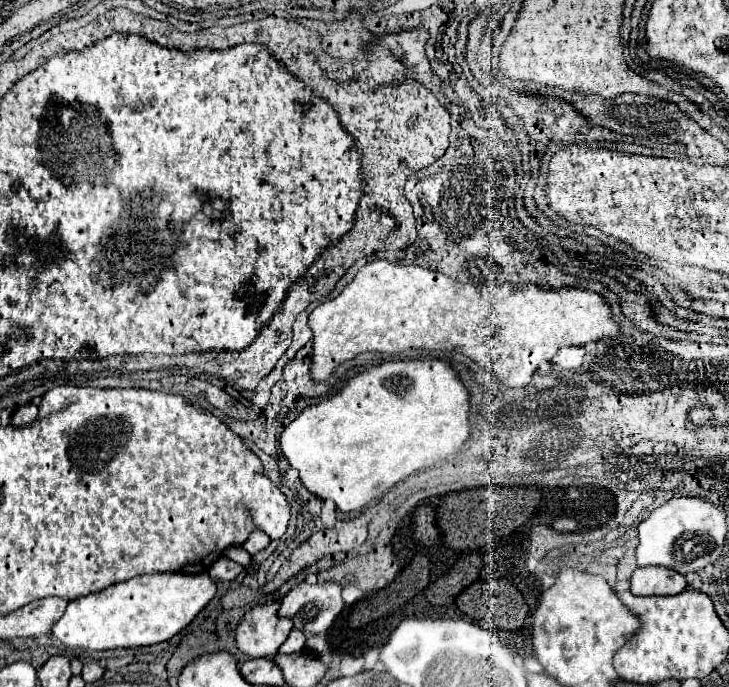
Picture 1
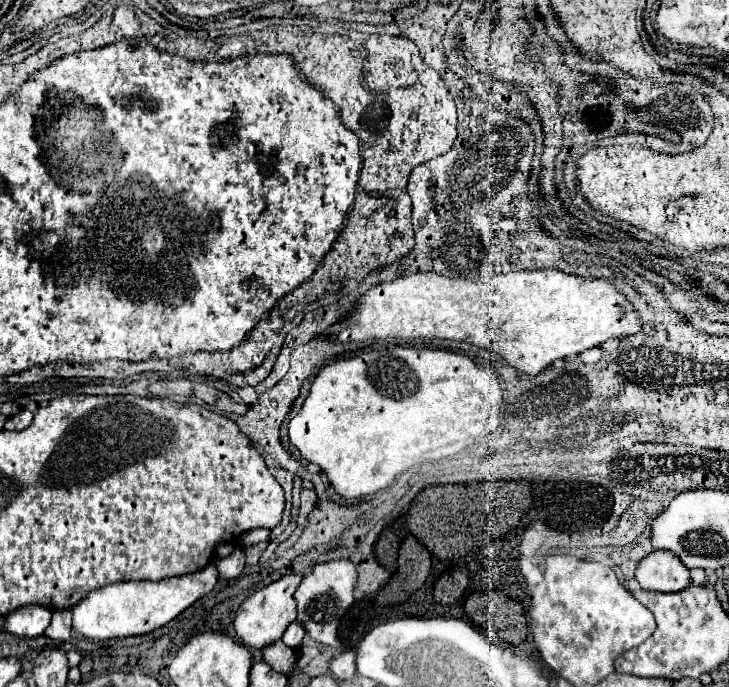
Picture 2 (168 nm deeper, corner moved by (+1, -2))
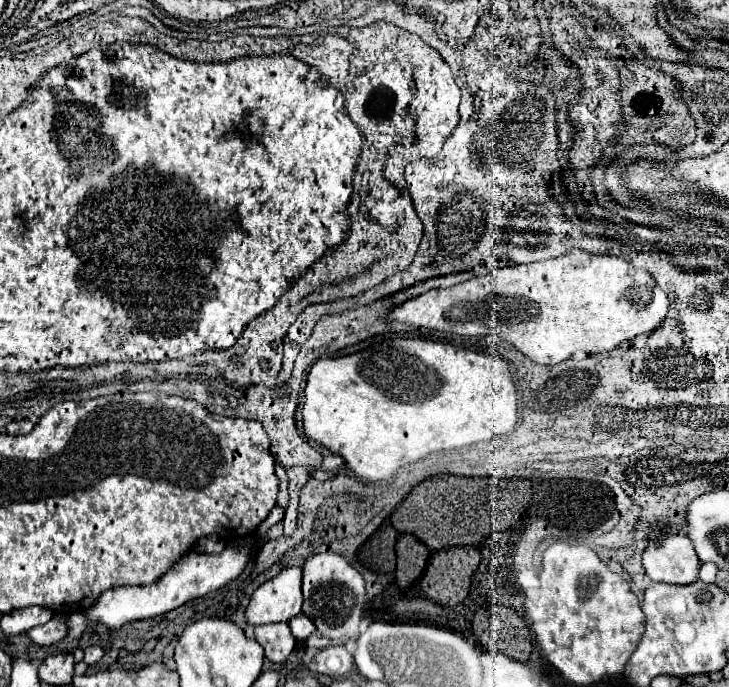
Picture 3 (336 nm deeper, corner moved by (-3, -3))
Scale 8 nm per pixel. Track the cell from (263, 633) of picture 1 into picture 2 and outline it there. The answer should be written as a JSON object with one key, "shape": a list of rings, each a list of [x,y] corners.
{"shape":[[[287,574],[263,588],[255,590],[249,598],[245,598],[245,602],[239,606],[237,616],[235,616],[235,632],[237,632],[237,638],[245,646],[261,650],[261,648],[273,644],[275,640],[281,640],[285,628],[297,618],[297,612],[295,612],[297,604],[295,604],[293,592],[301,584],[301,578],[303,578],[303,574]]]}

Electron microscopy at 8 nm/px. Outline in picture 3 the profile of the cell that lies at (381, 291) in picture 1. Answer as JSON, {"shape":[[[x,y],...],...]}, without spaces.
{"shape":[[[575,249],[555,259],[495,269],[483,277],[473,277],[447,289],[431,289],[425,295],[413,297],[403,305],[391,309],[385,317],[389,321],[401,321],[415,327],[445,331],[451,335],[485,337],[497,333],[502,341],[500,353],[505,353],[505,356],[508,353],[506,361],[514,370],[516,379],[527,381],[527,363],[559,365],[559,361],[573,357],[573,353],[609,353],[617,349],[619,343],[633,341],[637,335],[657,329],[657,325],[661,325],[667,315],[667,307],[667,295],[657,289],[647,271],[635,269],[615,255],[591,255]]]}

